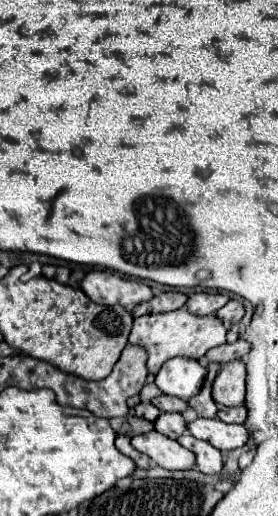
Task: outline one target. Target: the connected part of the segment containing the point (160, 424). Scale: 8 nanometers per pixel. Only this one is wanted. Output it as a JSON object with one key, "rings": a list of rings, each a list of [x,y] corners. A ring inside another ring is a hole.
{"rings":[[[162,413],[156,421],[154,421],[154,429],[166,437],[178,439],[184,431],[186,431],[186,421],[180,413]]]}

